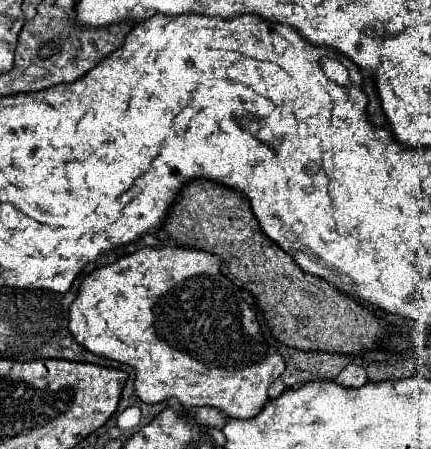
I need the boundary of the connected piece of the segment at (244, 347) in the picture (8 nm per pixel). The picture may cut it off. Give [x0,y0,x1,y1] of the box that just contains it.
[70,248,284,418]

